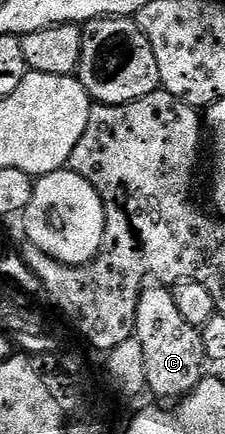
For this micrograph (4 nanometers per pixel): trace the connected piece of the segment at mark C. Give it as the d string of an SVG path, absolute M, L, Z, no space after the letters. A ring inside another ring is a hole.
M147 286L140 291L134 336L141 342L141 351L145 354L145 378L150 395L164 396L165 399L171 400L170 402L175 402L199 385L205 375L203 364L208 363L203 345L203 334L200 329L189 326L185 318L181 318L181 313L177 310L177 302L173 302L170 287Z

